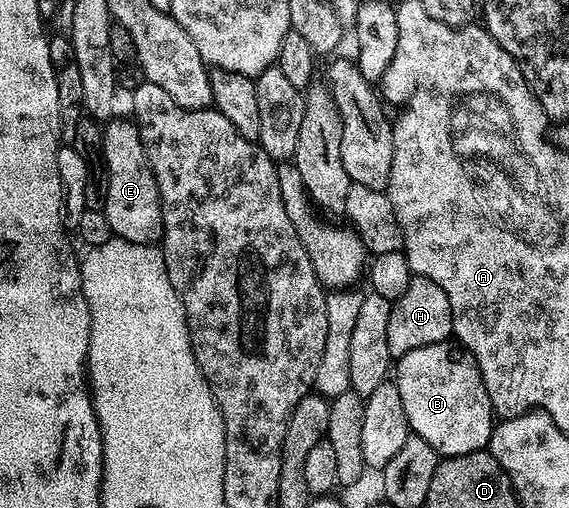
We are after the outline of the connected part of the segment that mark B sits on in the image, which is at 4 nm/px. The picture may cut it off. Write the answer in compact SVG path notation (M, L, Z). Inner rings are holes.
M447 342L420 346L420 350L408 350L408 354L397 357L392 382L400 390L400 402L406 404L404 414L410 423L411 433L424 438L428 446L436 449L439 457L481 452L489 445L496 423L494 407L490 405L488 390L484 390L484 382L474 355L465 348L457 343Z

